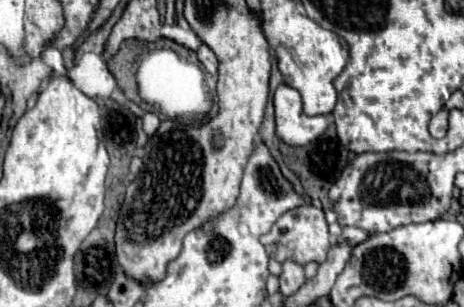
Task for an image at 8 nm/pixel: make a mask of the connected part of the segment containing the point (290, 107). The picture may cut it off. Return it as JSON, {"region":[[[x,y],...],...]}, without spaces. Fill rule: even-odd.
{"region":[[[284,83],[274,93],[274,109],[276,109],[276,135],[290,147],[308,145],[310,141],[318,139],[328,127],[328,117],[304,115],[300,93]]]}

